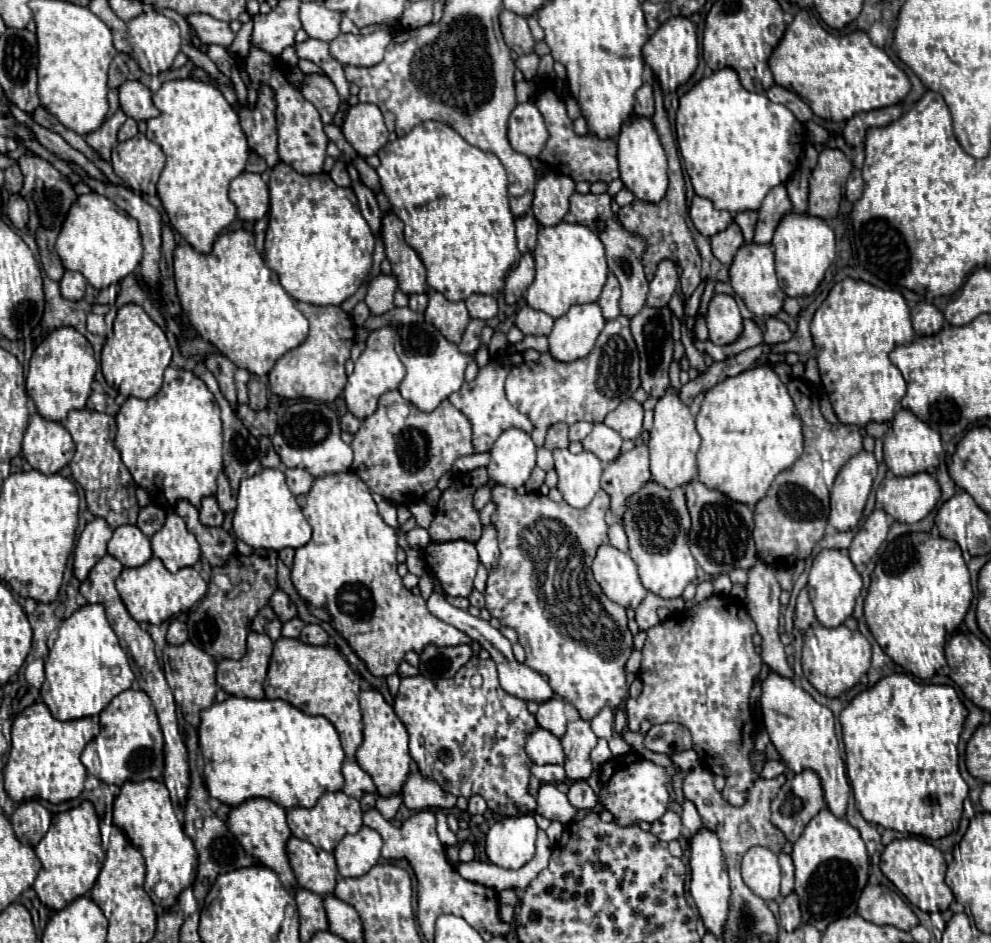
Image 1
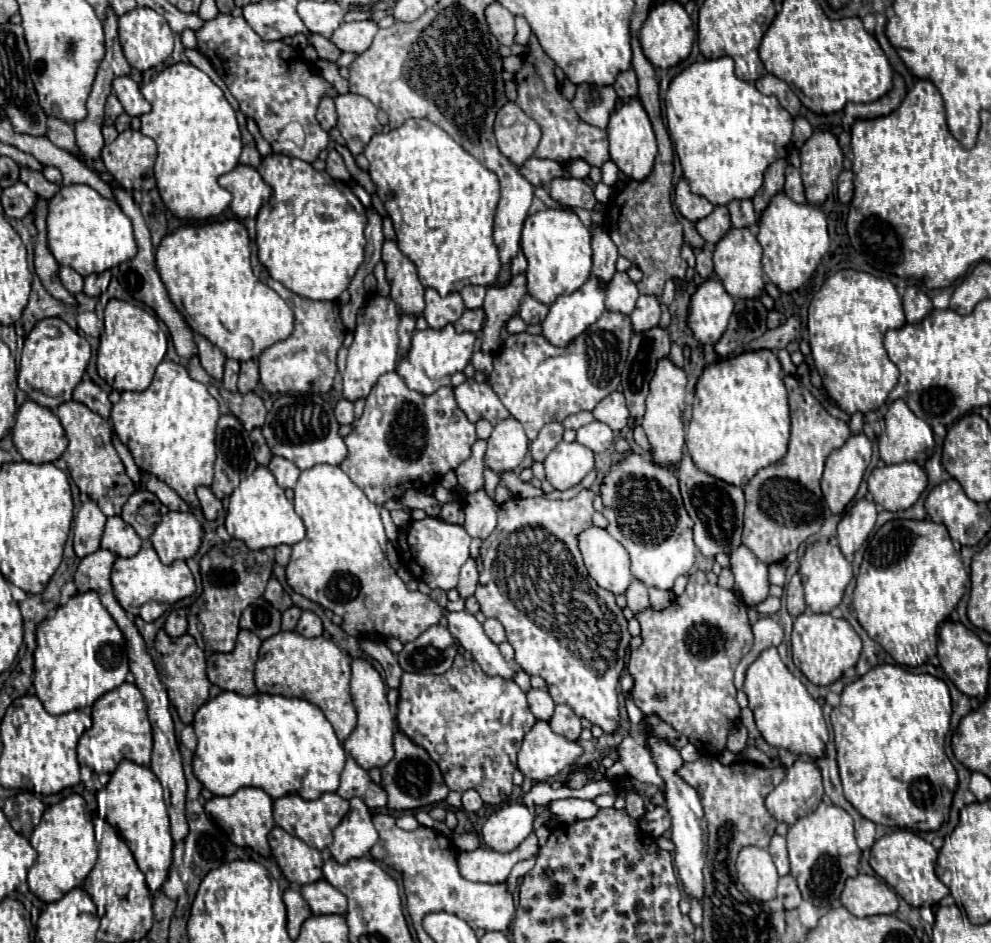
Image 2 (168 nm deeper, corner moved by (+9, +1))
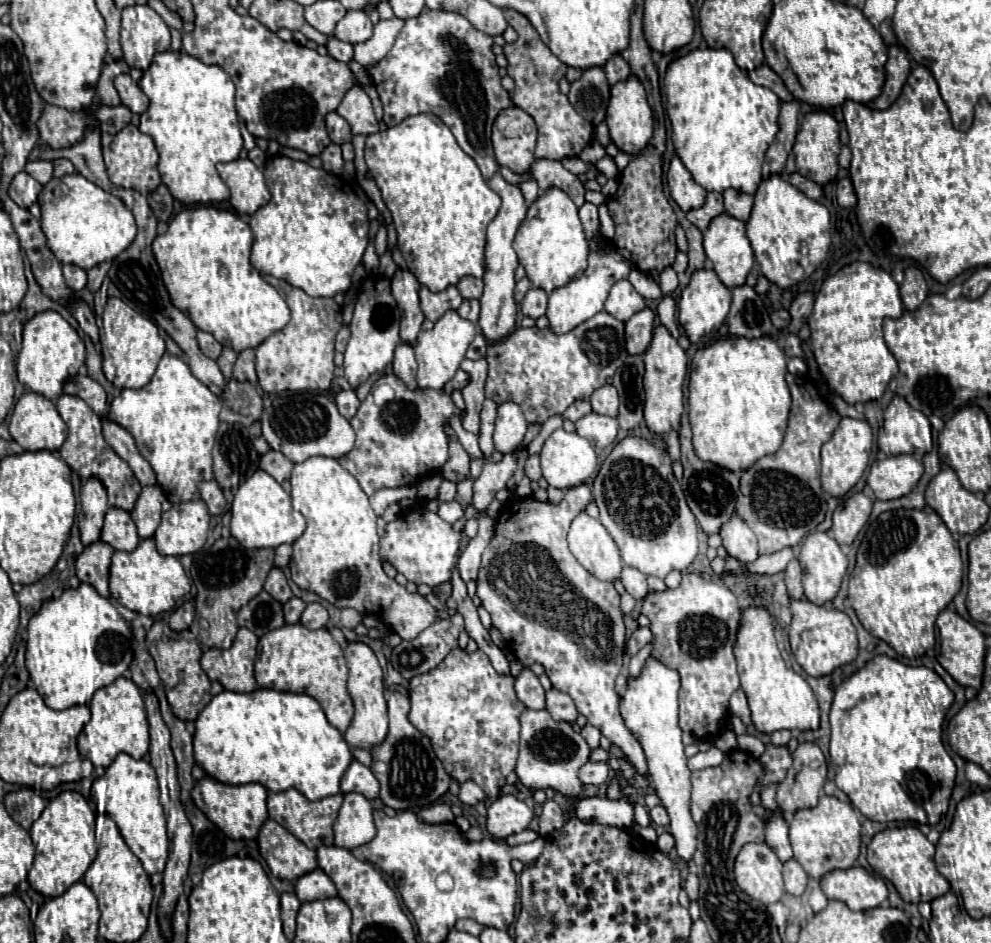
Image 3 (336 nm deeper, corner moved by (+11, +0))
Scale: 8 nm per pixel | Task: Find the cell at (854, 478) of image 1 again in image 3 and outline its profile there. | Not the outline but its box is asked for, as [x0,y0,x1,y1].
[822,417,872,497]

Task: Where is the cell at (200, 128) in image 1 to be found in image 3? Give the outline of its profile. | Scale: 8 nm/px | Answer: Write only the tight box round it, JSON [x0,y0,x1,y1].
[138,51,242,205]

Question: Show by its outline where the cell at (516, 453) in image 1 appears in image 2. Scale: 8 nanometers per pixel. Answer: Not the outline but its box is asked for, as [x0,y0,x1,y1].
[484,416,528,474]

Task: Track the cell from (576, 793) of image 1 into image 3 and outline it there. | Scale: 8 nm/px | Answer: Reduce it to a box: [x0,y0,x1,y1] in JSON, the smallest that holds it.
[578,763,610,785]

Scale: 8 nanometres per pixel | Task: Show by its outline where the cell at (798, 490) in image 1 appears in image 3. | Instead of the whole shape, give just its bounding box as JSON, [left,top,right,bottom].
[736,373,842,555]

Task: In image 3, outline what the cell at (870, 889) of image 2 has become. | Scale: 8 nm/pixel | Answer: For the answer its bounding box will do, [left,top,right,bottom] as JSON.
[820,867,888,911]

